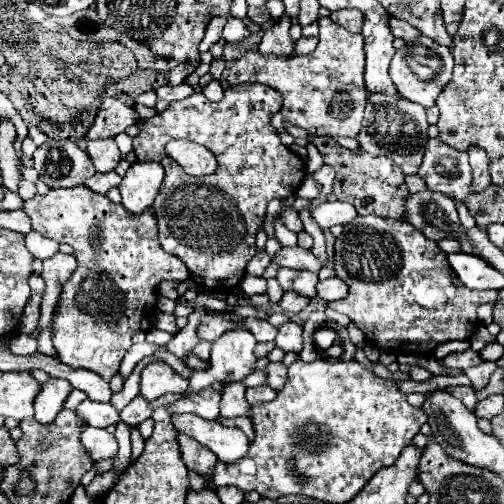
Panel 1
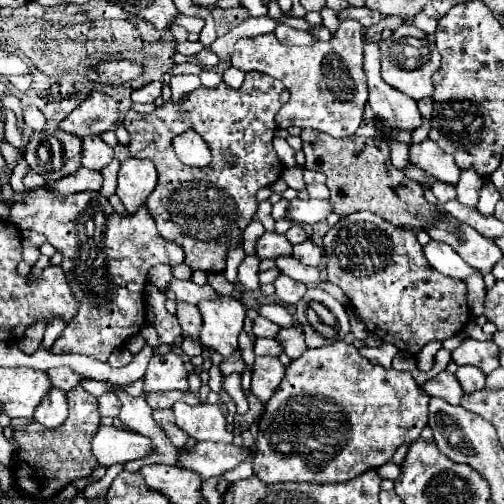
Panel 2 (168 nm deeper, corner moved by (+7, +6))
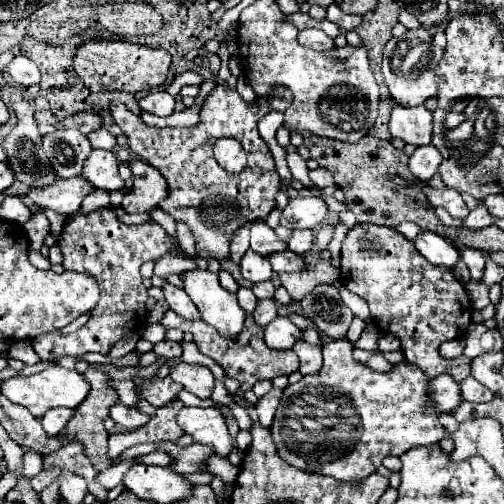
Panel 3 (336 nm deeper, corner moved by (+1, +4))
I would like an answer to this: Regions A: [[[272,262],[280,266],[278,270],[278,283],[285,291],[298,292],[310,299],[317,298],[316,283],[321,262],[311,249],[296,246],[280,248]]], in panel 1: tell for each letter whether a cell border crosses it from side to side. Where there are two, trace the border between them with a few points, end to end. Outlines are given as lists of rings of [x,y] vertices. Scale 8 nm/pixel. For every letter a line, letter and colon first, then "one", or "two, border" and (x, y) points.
A: two, border (280, 267), (285, 266), (292, 269), (315, 271), (317, 273)

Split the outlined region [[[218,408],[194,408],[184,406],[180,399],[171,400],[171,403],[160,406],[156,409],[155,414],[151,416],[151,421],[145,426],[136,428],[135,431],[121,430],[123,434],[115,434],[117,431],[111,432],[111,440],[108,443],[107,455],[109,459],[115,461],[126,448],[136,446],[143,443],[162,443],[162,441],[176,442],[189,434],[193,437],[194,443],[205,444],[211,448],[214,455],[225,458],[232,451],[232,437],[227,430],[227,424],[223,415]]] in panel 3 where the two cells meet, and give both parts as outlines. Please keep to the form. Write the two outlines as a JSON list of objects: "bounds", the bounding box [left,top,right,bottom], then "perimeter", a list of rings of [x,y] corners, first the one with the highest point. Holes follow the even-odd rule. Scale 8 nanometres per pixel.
[{"bounds":[107,399,184,461],"perimeter":[[[180,399],[171,400],[171,403],[160,406],[151,421],[145,426],[136,428],[135,431],[121,430],[123,434],[111,432],[111,440],[108,443],[107,455],[115,461],[126,448],[143,443],[162,443],[162,441],[176,442],[184,436],[183,430],[177,425],[177,413],[184,408]]]},{"bounds":[177,406,232,458],"perimeter":[[[184,406],[184,408],[181,408],[177,413],[177,425],[183,430],[184,434],[189,434],[189,436],[193,437],[194,443],[205,444],[208,448],[211,448],[214,455],[225,458],[232,451],[232,437],[227,430],[226,421],[221,413],[222,412],[215,407],[194,408]]]}]

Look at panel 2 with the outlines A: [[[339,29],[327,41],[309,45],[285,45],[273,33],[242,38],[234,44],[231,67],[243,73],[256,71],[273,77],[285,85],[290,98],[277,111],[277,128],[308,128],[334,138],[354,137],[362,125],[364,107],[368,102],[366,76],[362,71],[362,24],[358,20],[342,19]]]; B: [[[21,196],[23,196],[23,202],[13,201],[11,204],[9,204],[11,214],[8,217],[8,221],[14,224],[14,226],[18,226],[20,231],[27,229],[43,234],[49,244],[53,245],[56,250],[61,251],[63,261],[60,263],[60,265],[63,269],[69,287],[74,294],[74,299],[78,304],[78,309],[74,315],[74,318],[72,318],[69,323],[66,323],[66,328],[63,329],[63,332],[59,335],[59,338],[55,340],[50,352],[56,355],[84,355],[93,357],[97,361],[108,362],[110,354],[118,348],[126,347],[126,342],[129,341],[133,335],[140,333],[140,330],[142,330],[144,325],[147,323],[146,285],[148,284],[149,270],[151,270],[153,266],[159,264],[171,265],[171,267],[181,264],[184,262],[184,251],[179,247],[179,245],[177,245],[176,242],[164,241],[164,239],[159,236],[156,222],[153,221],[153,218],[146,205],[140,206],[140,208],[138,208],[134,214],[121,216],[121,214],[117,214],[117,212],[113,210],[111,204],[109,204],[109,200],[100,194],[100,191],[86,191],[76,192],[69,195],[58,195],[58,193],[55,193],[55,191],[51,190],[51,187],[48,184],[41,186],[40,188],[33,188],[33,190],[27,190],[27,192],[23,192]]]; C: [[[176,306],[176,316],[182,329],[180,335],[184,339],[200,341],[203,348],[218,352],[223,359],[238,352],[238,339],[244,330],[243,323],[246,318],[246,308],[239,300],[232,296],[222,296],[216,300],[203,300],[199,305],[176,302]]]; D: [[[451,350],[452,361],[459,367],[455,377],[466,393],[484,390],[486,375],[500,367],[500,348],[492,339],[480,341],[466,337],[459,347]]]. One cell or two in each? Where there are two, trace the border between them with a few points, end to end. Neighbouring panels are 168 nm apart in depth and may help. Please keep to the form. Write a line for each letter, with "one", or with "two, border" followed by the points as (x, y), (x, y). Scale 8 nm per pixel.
A: one
B: one
C: two, border (198, 305), (202, 318), (199, 333), (200, 340)
D: two, border (458, 366), (461, 364), (476, 365), (485, 375)

